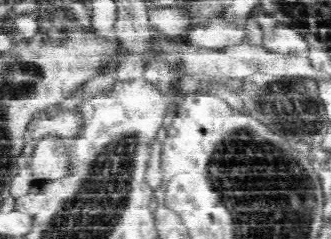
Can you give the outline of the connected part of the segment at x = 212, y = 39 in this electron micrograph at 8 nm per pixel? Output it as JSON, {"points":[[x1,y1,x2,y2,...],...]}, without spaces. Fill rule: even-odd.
{"points":[[213,22,207,26,201,24,191,24,185,30,183,40,191,46,201,46,201,48,213,48,219,50,229,46,229,44,239,43,243,38,241,28,231,26,227,22]]}

